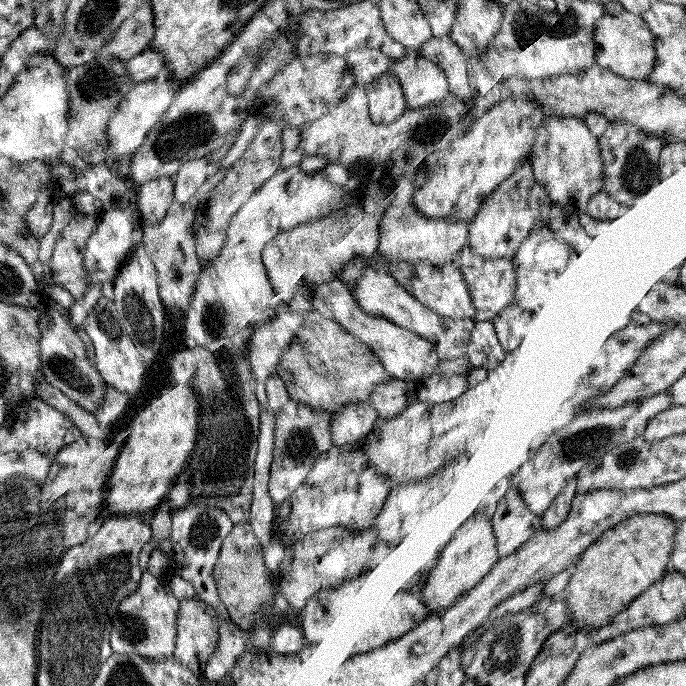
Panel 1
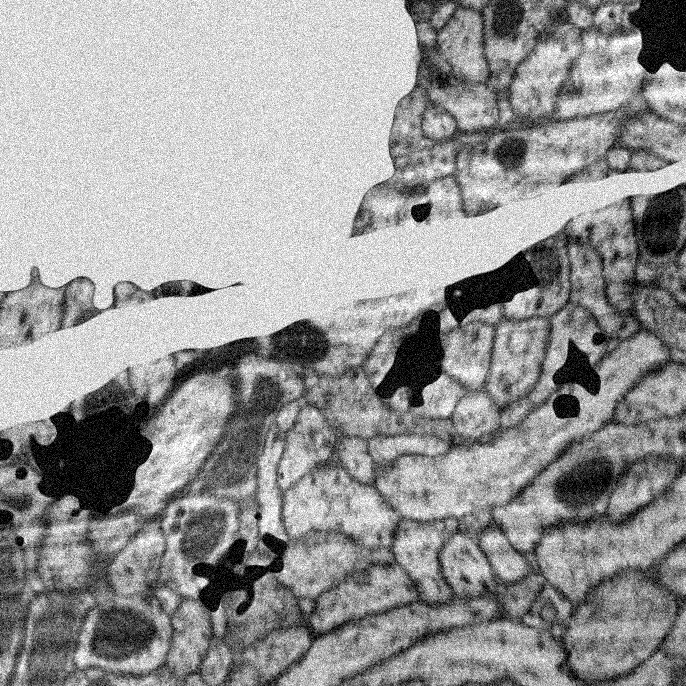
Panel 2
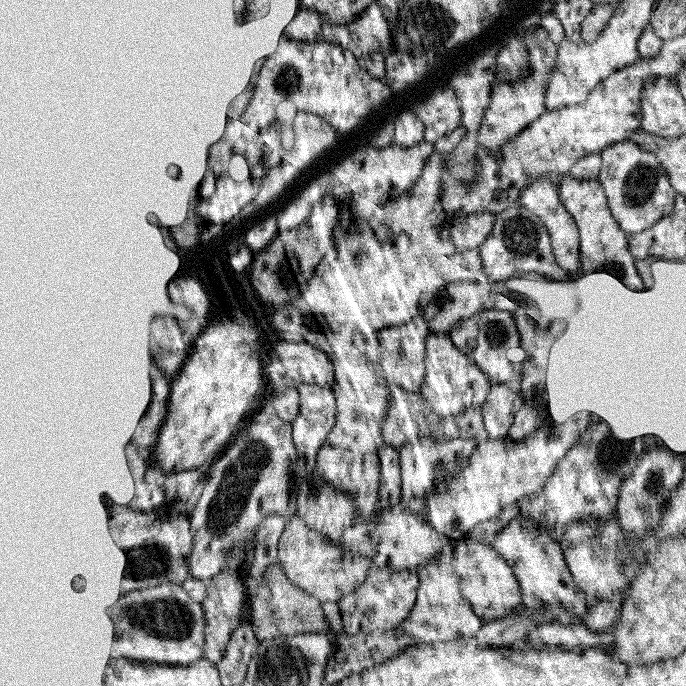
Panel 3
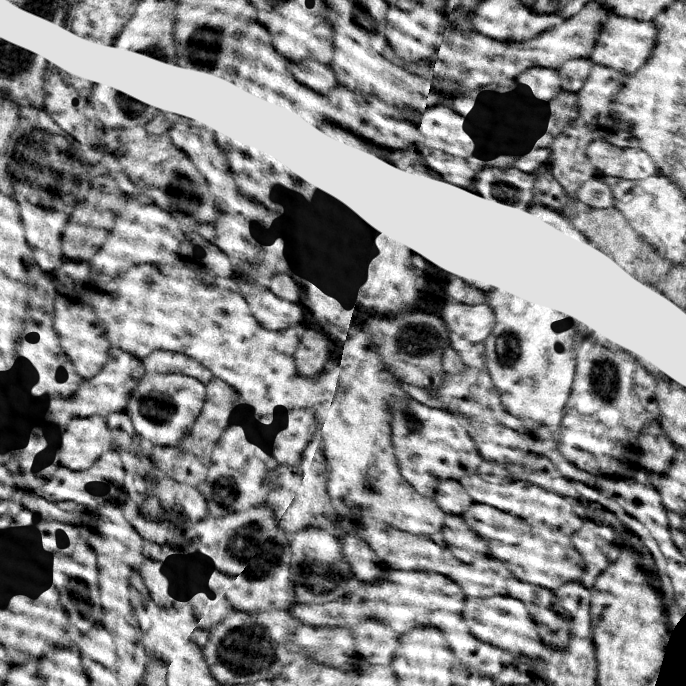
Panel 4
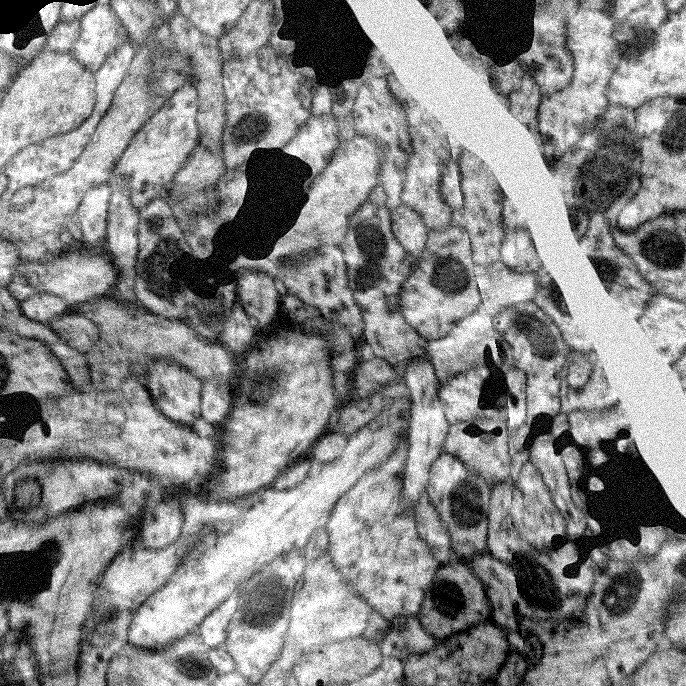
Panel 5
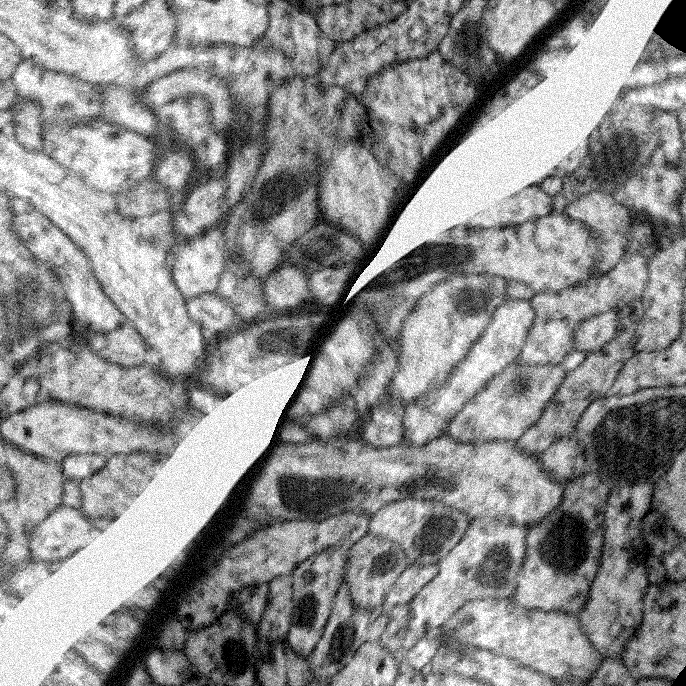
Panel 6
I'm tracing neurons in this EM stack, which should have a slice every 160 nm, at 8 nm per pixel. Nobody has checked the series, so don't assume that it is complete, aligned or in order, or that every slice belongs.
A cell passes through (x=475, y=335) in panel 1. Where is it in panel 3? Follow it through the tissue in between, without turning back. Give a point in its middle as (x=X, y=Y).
(x=500, y=406)

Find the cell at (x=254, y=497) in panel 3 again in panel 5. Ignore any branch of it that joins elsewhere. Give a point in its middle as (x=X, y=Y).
(x=212, y=631)

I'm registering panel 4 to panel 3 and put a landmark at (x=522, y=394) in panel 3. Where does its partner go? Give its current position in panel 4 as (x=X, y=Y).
(x=198, y=537)

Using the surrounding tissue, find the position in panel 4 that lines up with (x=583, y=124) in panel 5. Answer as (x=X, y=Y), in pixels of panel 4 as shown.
(x=414, y=615)

